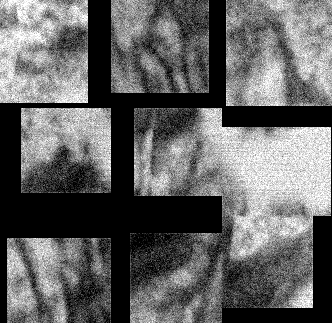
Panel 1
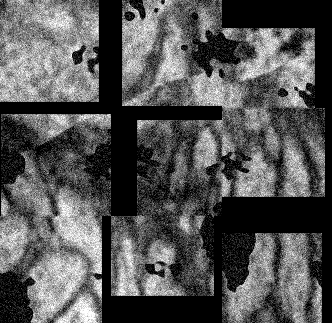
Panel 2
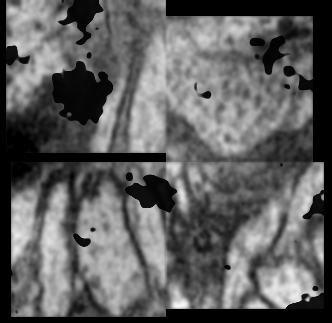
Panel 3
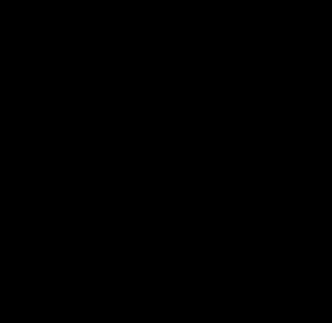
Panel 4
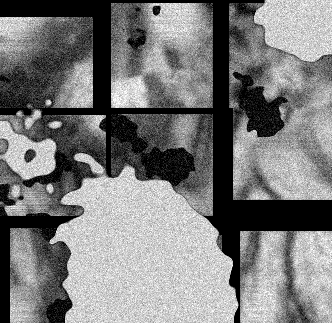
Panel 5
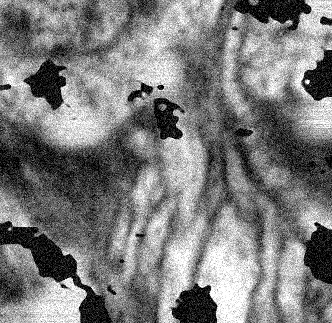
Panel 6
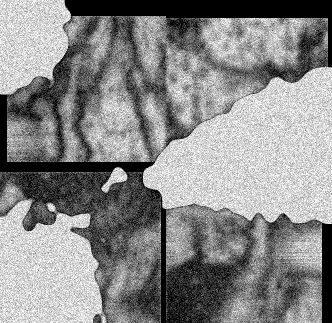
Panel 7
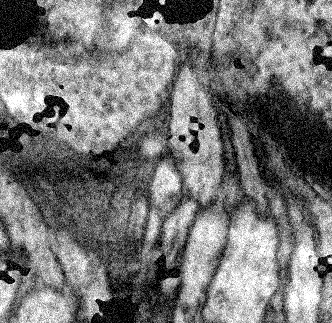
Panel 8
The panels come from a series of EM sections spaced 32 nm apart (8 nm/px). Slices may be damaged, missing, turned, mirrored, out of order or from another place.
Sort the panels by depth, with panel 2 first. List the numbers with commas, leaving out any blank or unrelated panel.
2, 5, 3, 8, 1, 6, 7

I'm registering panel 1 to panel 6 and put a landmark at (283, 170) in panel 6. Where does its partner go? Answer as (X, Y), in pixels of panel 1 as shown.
(176, 272)

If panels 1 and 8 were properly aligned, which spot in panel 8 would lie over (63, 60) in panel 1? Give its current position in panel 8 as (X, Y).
(38, 52)

